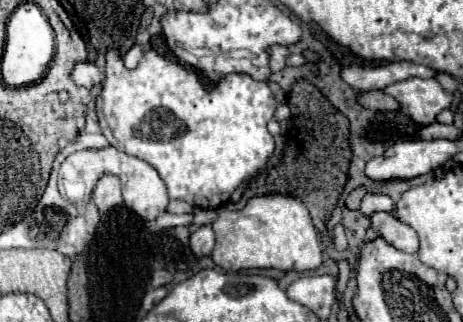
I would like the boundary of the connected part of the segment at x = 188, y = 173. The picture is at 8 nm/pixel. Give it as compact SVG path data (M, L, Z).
M110 48L105 60L106 80L96 100L98 124L104 136L106 126L110 128L126 154L156 168L168 188L168 198L218 208L240 182L256 176L274 152L266 124L274 118L276 104L266 82L252 80L248 74L228 74L216 86L206 88L192 66L166 58L154 48L144 52L134 70L124 66L118 48Z

